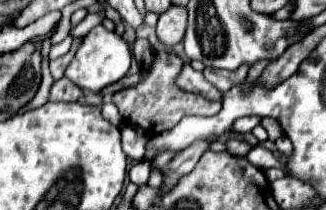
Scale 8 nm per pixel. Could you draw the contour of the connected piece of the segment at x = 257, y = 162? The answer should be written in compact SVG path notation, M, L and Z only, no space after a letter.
M253 146L253 148L249 150L249 154L247 154L247 160L249 160L253 166L261 168L261 170L267 170L267 168L271 168L275 162L279 162L267 148L261 148L261 146Z

